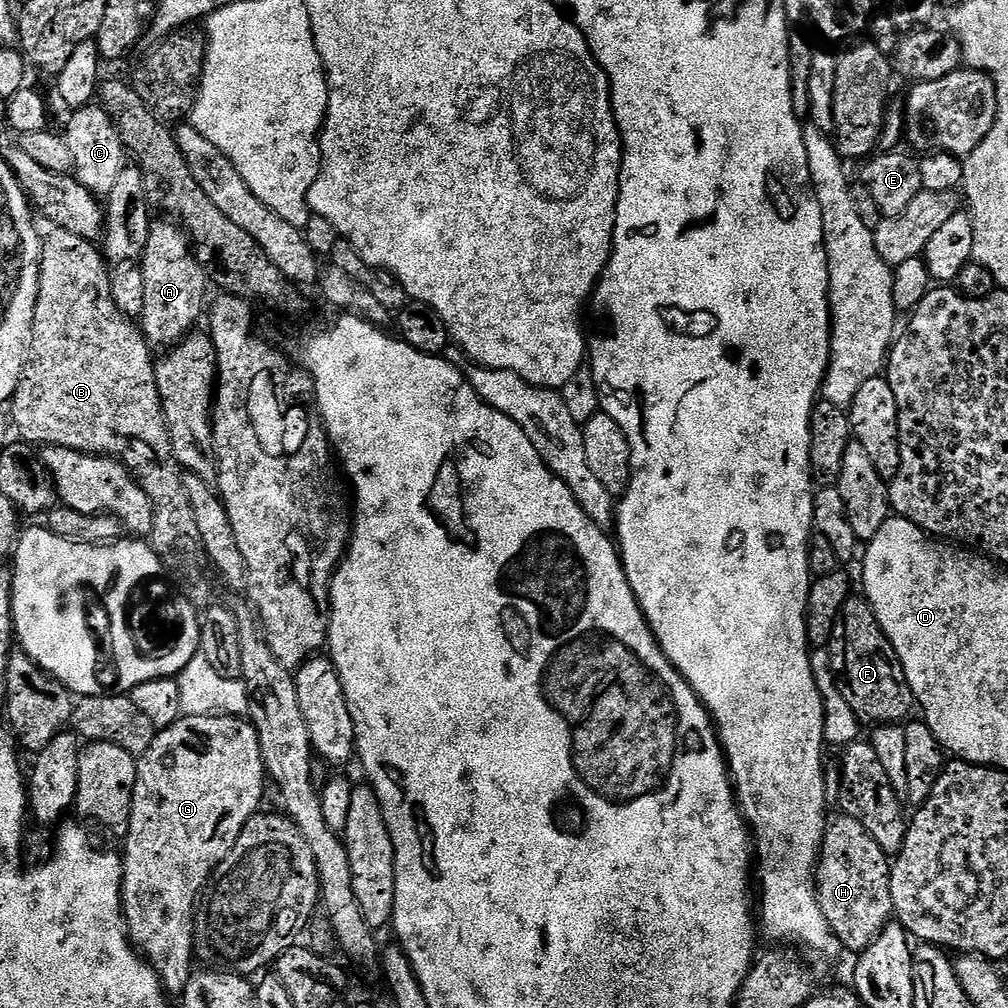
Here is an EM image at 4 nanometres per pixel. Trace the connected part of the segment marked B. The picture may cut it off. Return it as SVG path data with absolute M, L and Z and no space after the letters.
M44 220L38 228L41 246L40 246L40 289L38 290L38 302L34 306L34 322L32 323L32 337L28 343L28 353L24 359L24 365L22 366L22 374L20 375L20 381L16 387L16 393L12 396L10 401L10 419L12 426L17 436L23 443L31 446L62 446L63 448L69 448L70 450L78 450L79 452L90 452L93 456L110 456L126 465L141 481L148 482L147 480L172 480L176 475L181 475L182 469L180 463L172 457L172 443L170 442L170 434L168 433L168 427L166 426L166 418L164 417L164 411L162 410L162 402L160 401L160 395L158 394L158 382L156 381L156 364L152 355L154 355L153 349L150 347L147 340L144 338L144 333L140 331L139 327L129 317L122 314L122 310L118 310L118 306L114 302L112 297L112 276L110 271L108 272L109 265L106 263L105 257L102 255L101 249L97 247L93 241L83 240L78 238L78 234L70 234L70 230L62 230L62 226L58 226L54 222Z

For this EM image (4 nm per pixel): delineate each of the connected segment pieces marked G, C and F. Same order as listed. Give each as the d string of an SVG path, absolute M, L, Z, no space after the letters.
M215 714L210 716L181 716L178 722L157 731L154 742L150 742L150 750L146 750L144 756L139 757L136 765L136 785L134 786L134 798L130 810L130 822L126 829L128 841L122 847L122 863L124 866L124 885L120 891L122 907L124 909L124 923L128 930L128 939L142 953L145 960L160 976L160 982L164 985L165 992L169 994L182 994L190 982L194 971L192 965L192 940L197 939L196 917L194 913L198 908L198 901L212 879L212 873L216 867L230 854L234 842L242 834L246 822L251 816L261 811L264 800L264 784L266 785L266 773L264 770L264 759L258 742L256 728L247 719L239 716Z
M96 102L75 109L71 115L68 129L63 129L62 135L70 146L74 175L82 186L96 193L97 197L107 198L117 185L118 176L126 167L126 149L116 124L110 118L110 114Z
M852 594L842 606L826 651L838 690L842 698L846 698L846 706L854 710L857 720L877 726L899 725L909 719L908 711L914 708L914 701L902 662L863 595Z

